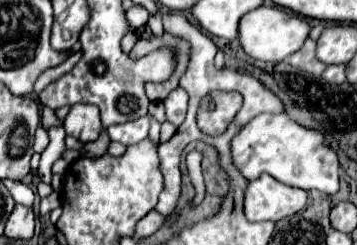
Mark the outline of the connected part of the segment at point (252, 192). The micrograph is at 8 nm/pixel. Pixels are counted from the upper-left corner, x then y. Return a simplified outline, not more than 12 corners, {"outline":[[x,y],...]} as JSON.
{"outline":[[263,173],[245,189],[249,221],[279,221],[307,193]]}

